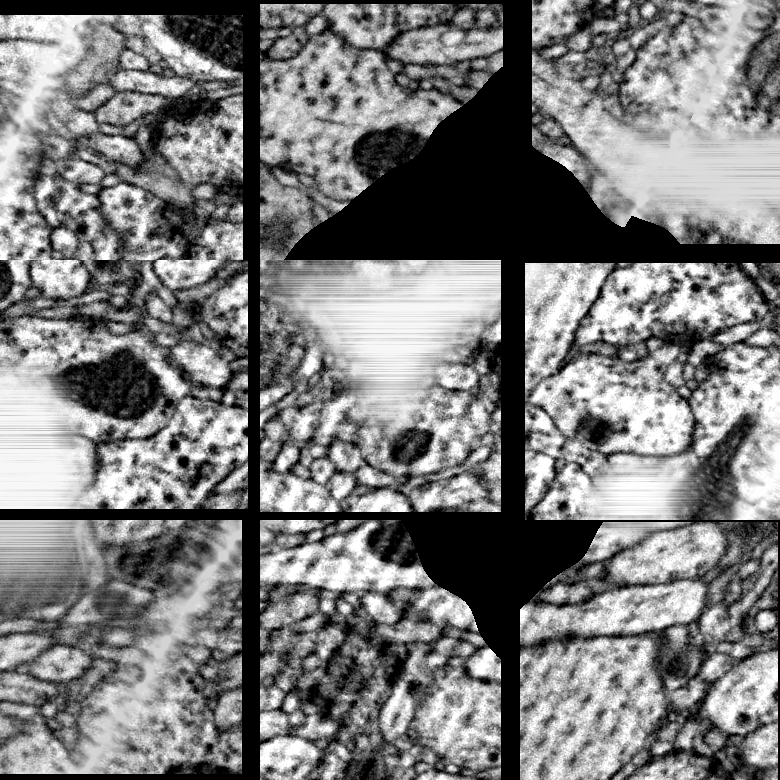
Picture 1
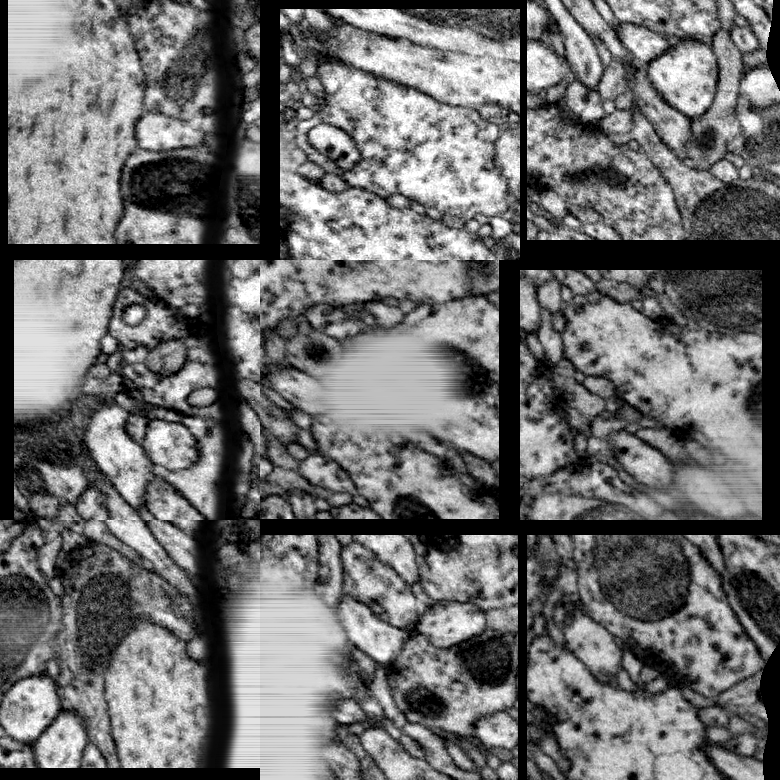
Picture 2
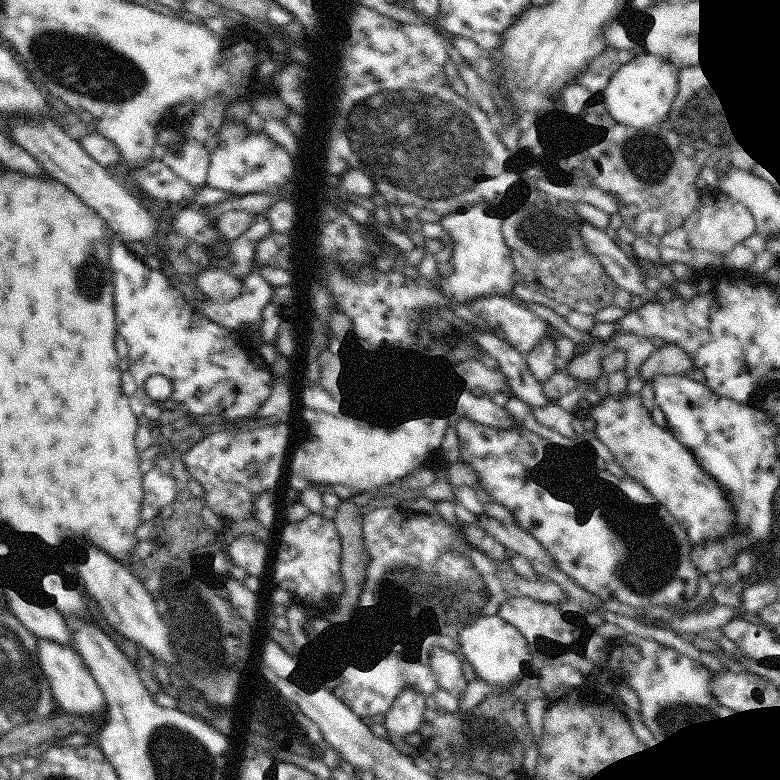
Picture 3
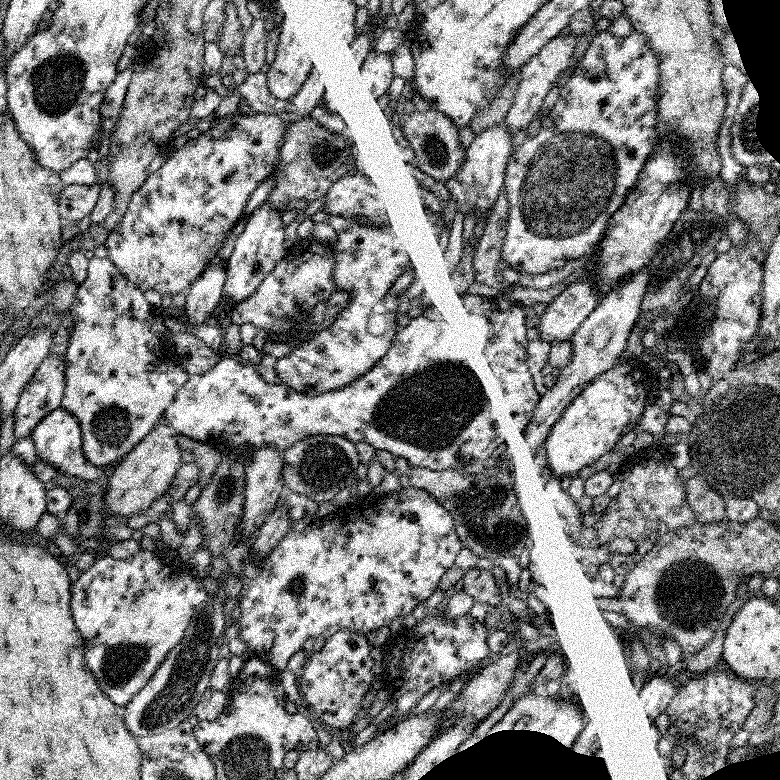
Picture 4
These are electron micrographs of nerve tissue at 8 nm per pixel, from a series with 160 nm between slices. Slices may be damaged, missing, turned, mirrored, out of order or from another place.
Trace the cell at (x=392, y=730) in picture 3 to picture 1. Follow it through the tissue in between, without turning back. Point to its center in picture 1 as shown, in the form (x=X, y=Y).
(x=233, y=705)

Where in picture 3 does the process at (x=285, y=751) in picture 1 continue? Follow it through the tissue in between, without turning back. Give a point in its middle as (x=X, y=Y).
(x=498, y=654)

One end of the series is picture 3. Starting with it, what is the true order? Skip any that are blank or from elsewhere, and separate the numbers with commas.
3, 1, 2, 4

